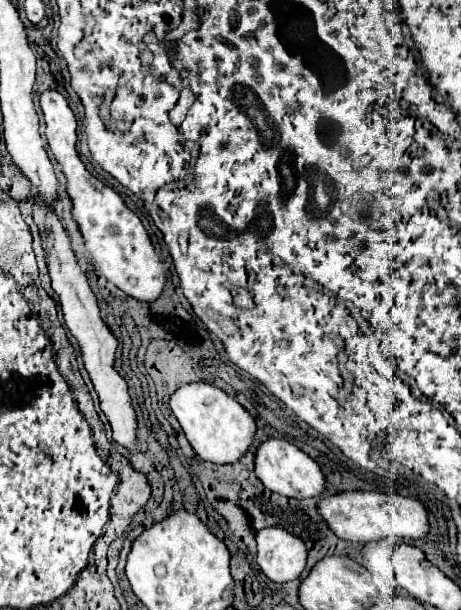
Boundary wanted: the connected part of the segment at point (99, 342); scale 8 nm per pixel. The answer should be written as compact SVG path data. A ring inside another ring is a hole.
M38 202L34 204L34 220L40 228L40 236L44 242L44 252L46 252L46 264L50 270L50 278L52 278L52 288L60 298L60 306L64 312L64 320L68 330L72 332L72 336L78 340L80 352L82 352L82 360L84 366L92 378L94 390L100 398L100 408L106 414L110 426L112 426L112 438L116 444L128 448L128 450L136 450L136 432L138 432L138 420L136 420L136 412L130 400L130 392L128 392L128 382L126 378L114 368L116 362L116 348L118 348L118 340L112 334L112 330L108 328L108 324L102 320L100 316L100 308L98 308L98 300L96 294L92 292L86 274L82 272L82 268L76 262L76 256L70 248L70 238L62 226L62 222L58 220L58 216L54 212L48 212L46 208L38 206Z

